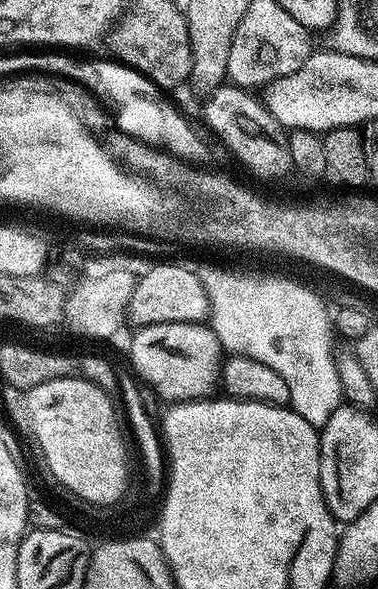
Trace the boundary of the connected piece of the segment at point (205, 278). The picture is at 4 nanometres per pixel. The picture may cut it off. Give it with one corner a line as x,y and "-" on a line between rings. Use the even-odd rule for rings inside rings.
226,268
201,269
200,275
210,299
208,324
218,336
219,344
227,353
256,358
256,362
272,366
272,370
276,370
276,374
288,382
289,407
313,428
321,430
331,414
343,403
331,309
326,309
325,302
312,289
286,276
245,276
242,272
229,272

